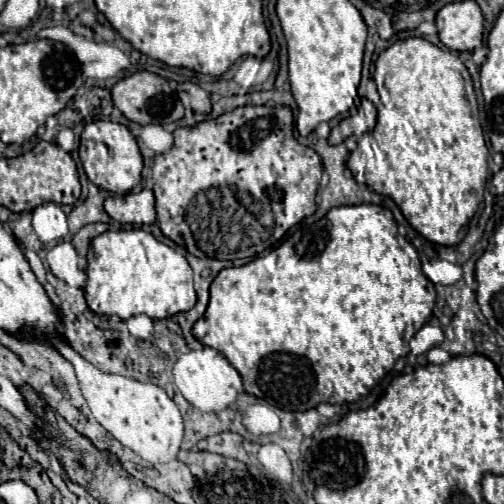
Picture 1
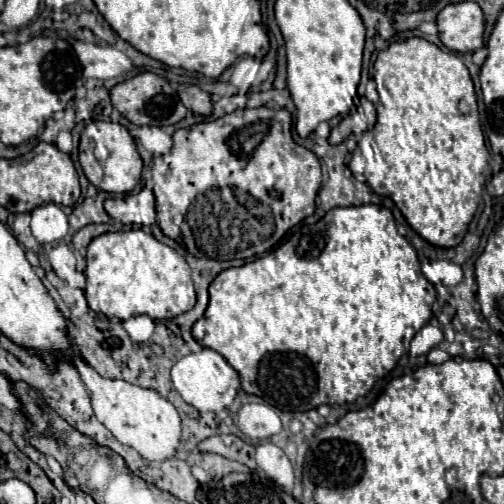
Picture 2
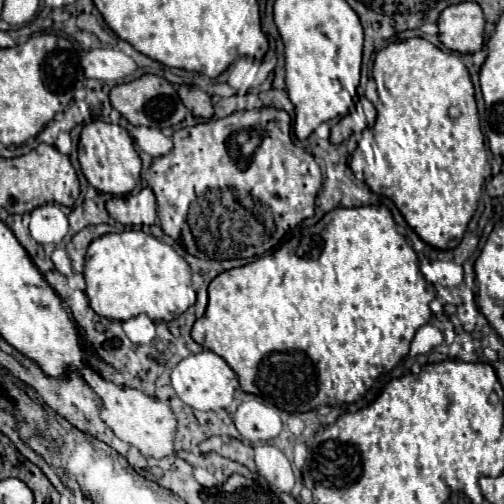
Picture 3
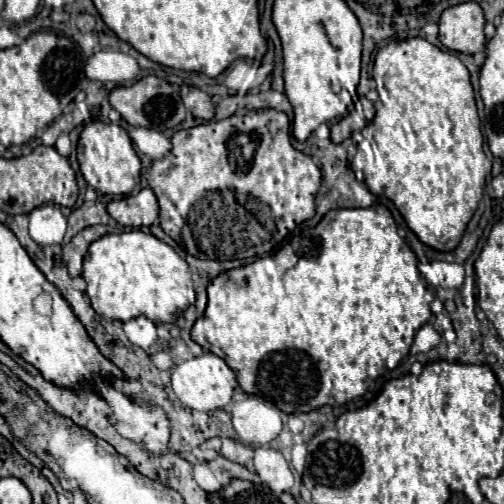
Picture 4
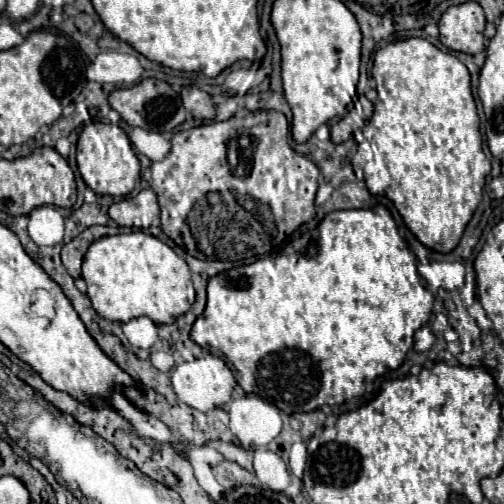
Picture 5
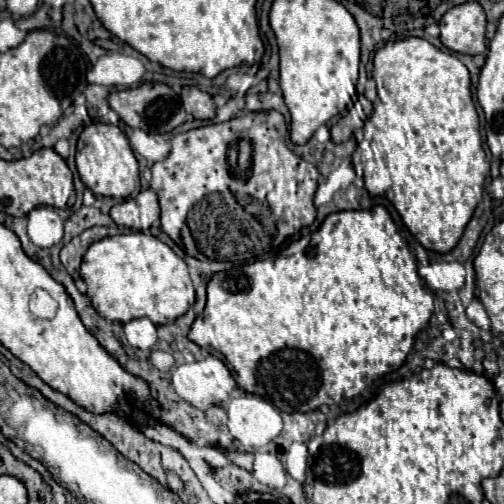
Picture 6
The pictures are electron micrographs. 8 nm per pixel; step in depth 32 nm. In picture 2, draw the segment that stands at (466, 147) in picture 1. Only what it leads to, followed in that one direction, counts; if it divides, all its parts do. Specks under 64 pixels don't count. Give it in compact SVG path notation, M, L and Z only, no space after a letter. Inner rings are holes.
M408 38L378 52L374 62L374 82L379 94L376 126L363 134L351 154L348 167L357 181L367 184L376 194L388 194L408 224L426 242L440 248L454 248L462 242L468 230L468 222L478 208L484 182L490 174L488 150L468 68L454 52L444 52L424 38Z

